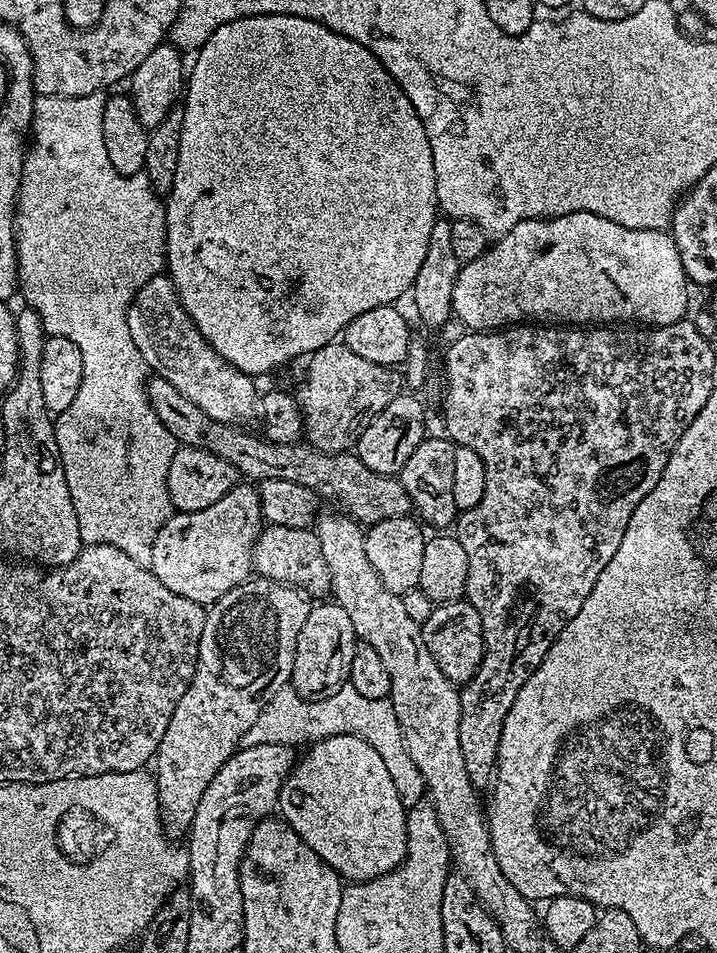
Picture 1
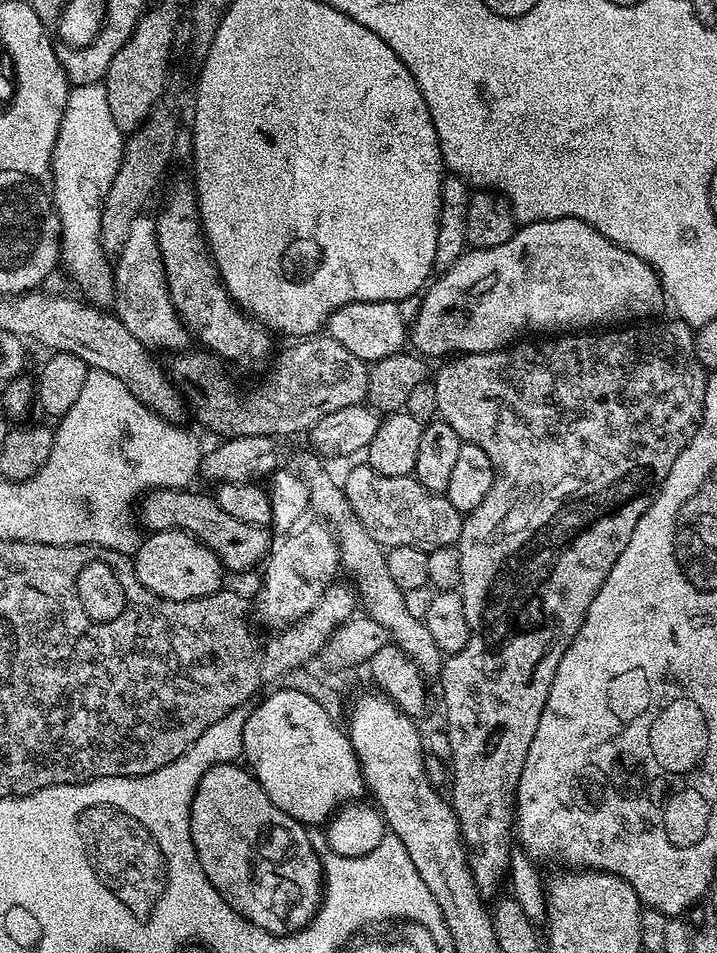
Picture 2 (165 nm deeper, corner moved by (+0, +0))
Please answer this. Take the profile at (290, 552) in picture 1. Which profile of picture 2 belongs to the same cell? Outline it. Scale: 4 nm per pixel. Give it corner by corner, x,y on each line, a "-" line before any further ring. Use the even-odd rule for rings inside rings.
183,488
152,489
139,501
139,523
145,529
148,527
149,533
181,528
183,532
190,533
200,543
206,545
229,573
244,572
247,568
254,567
256,563
257,567
270,551
269,529
259,524
238,522
238,518
230,518
226,510
219,508
209,493
207,496
204,492
192,491

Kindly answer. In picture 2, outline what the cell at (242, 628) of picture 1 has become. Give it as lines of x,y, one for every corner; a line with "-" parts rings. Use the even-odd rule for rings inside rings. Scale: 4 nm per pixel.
305,523
280,538
277,544
275,541
263,561
264,585
256,596
256,604
260,607
261,618
268,624
276,624
272,626
287,626
310,614
328,585
337,579
336,572
341,571
336,533
327,523
315,523

